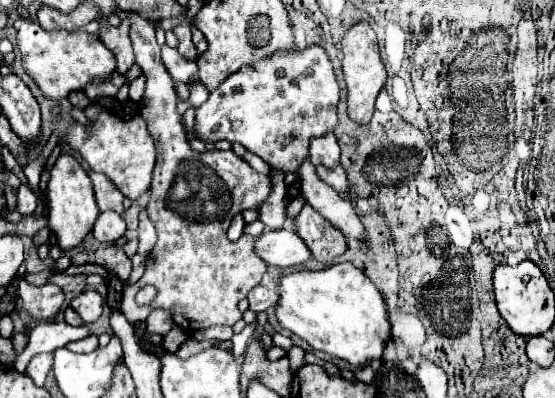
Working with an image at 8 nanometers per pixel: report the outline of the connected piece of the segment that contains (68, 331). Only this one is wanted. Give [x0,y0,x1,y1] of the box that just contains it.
[16,322,88,373]

